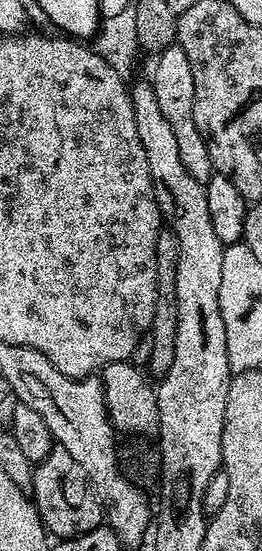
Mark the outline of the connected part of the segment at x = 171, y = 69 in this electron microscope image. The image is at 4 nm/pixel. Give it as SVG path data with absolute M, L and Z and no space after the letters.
M171 45L166 51L155 54L156 66L152 69L150 80L154 87L154 95L158 99L158 108L162 116L170 123L171 130L178 143L178 152L182 155L182 164L186 171L201 183L213 176L214 170L210 151L206 151L206 143L194 123L194 75L190 72L190 61L180 46Z

